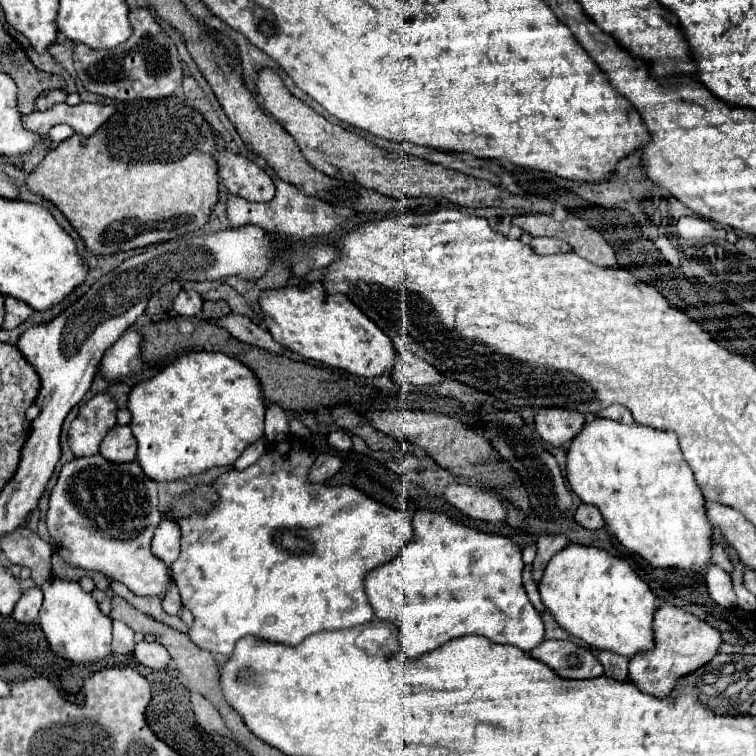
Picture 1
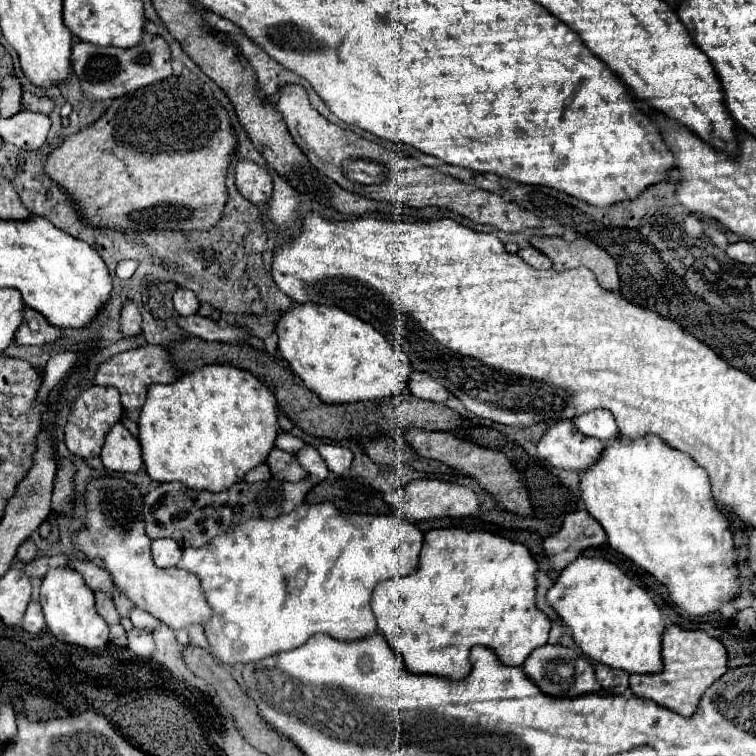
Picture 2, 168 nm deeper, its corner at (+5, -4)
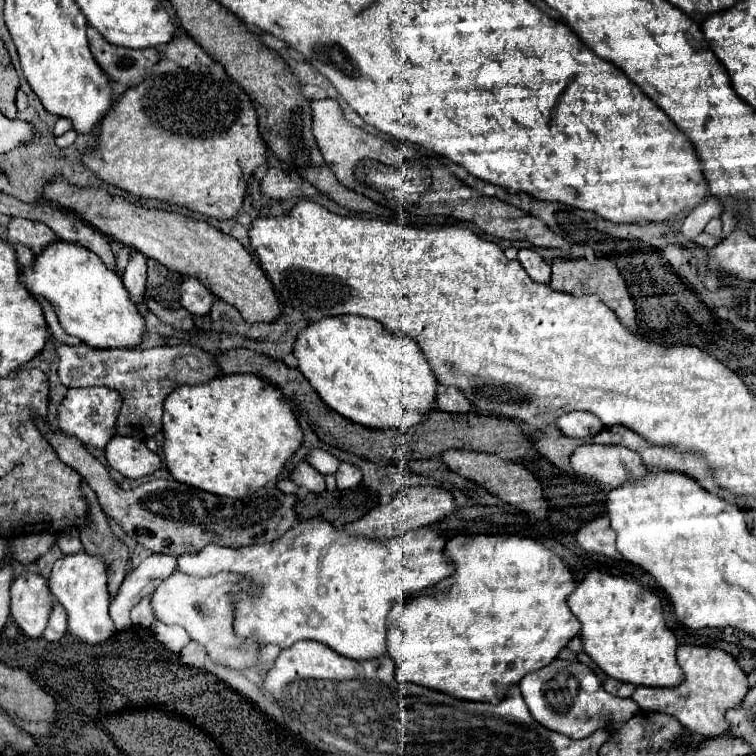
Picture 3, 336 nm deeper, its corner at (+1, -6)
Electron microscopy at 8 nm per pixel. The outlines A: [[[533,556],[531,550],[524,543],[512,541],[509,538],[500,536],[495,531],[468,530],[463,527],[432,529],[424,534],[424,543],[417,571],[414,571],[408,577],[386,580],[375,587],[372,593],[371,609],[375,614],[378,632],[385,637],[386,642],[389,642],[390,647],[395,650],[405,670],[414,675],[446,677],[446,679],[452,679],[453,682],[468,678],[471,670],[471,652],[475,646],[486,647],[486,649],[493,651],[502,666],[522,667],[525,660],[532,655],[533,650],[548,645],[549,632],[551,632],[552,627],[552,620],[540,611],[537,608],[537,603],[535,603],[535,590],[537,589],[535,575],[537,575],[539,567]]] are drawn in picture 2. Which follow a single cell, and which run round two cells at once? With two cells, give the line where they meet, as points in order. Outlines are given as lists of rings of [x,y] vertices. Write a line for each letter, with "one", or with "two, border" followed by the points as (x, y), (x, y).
A: one

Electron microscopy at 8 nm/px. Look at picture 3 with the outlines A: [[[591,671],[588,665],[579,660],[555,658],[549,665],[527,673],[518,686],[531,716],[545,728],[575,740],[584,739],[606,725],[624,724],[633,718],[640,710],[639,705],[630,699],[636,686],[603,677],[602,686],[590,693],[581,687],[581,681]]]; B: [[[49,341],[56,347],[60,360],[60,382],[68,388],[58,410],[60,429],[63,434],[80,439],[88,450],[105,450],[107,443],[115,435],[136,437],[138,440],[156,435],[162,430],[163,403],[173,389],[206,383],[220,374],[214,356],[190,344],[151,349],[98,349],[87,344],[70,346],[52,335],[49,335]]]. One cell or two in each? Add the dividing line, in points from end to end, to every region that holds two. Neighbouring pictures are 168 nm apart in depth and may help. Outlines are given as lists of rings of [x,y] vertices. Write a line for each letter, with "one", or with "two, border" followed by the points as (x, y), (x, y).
A: two, border (602, 685), (611, 694), (629, 698)
B: two, border (68, 388), (95, 385), (113, 388), (121, 398), (121, 408), (114, 427), (116, 434)

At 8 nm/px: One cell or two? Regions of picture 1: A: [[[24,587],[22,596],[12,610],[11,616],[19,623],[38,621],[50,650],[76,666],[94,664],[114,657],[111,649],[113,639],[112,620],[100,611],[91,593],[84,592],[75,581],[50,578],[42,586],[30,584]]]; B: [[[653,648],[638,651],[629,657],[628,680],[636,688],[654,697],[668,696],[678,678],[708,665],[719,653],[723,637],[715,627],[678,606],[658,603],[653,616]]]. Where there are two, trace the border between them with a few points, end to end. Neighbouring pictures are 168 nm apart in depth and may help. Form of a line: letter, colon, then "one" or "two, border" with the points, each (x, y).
A: two, border (41, 586), (42, 603), (38, 612), (38, 620)
B: one

